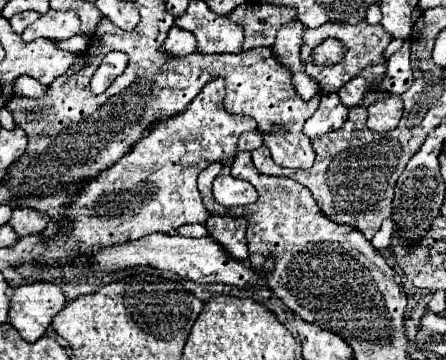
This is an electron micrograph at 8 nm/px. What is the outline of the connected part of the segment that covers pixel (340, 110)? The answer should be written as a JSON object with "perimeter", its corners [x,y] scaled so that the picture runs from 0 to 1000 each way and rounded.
{"perimeter":[[[724,261],[715,306],[684,339],[684,372],[693,383],[729,378],[733,367],[760,361],[783,322],[783,306],[760,283],[756,261]]]}

